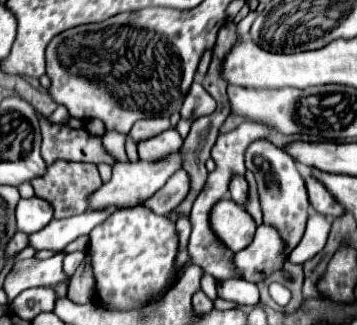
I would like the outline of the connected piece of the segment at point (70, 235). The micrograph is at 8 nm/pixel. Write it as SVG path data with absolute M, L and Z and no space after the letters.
M108 206L104 210L88 210L80 216L54 220L54 222L46 224L46 228L30 234L30 246L36 250L62 252L64 246L68 246L72 240L76 240L82 234L90 234L92 228L102 224L118 208L120 206Z

